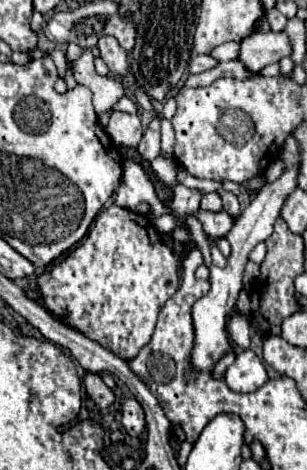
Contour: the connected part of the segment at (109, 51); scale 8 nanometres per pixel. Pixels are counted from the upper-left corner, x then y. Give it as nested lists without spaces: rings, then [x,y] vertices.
[[[103,36],[97,46],[99,46],[101,58],[109,66],[109,70],[115,76],[125,76],[125,72],[129,68],[129,60],[127,60],[127,52],[117,44],[117,40],[113,36]]]

